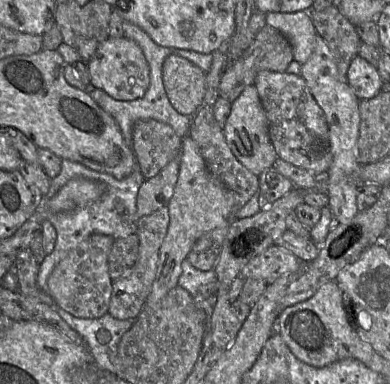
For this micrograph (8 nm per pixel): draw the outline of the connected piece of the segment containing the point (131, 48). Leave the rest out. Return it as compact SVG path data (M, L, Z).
M108 37L97 48L93 58L87 62L91 85L104 90L110 97L120 101L142 98L150 84L150 68L139 47L127 37Z

